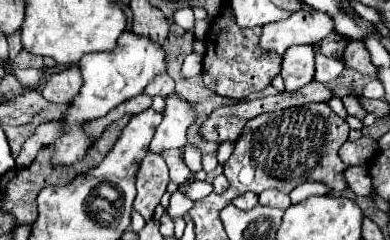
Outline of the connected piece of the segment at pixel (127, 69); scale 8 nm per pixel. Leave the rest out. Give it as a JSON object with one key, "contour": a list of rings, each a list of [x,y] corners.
{"contour":[[[123,33],[117,39],[117,45],[113,51],[109,51],[109,53],[97,51],[97,53],[85,55],[81,59],[81,71],[83,71],[83,87],[79,89],[79,95],[71,101],[69,109],[59,119],[61,135],[53,143],[53,147],[55,147],[53,163],[55,165],[73,165],[87,155],[89,147],[95,143],[95,137],[91,137],[91,135],[87,135],[87,131],[83,131],[85,123],[105,117],[111,109],[115,109],[123,101],[143,93],[145,85],[157,73],[165,71],[165,51],[159,43],[155,43],[147,37],[141,37],[135,33]]]}

